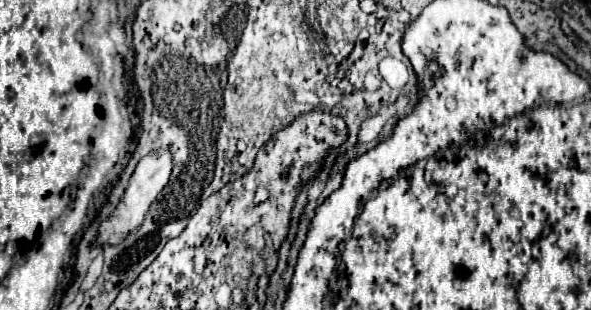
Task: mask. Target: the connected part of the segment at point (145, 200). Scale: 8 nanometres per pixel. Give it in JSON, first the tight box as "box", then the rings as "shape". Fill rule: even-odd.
{"box":[97,148,173,244],"shape":[[[165,148],[165,150],[161,152],[161,156],[157,156],[157,158],[145,156],[145,158],[137,164],[137,168],[135,168],[135,172],[133,172],[133,176],[131,176],[129,188],[125,190],[125,194],[123,194],[123,198],[121,198],[117,210],[113,212],[113,216],[107,218],[105,222],[101,222],[97,242],[101,242],[101,244],[119,244],[119,242],[125,238],[125,234],[129,234],[133,228],[141,226],[141,222],[143,222],[143,218],[145,218],[149,206],[153,204],[153,200],[159,196],[159,192],[161,192],[161,190],[167,186],[167,182],[171,180],[171,172],[173,172],[173,154],[171,154],[169,148]]]}

